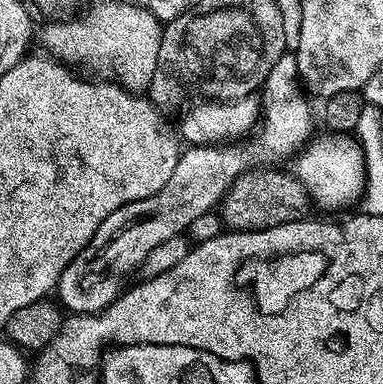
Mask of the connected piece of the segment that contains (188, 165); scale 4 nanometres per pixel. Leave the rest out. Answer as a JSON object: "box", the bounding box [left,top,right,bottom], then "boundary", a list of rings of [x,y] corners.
{"box":[56,52,316,315],"boundary":[[[290,52],[282,54],[280,60],[272,64],[272,72],[268,72],[260,87],[260,125],[256,130],[258,146],[215,144],[183,149],[172,177],[160,192],[144,200],[124,204],[112,212],[96,232],[94,243],[85,246],[66,265],[56,287],[57,301],[66,310],[70,309],[71,315],[99,314],[106,310],[123,293],[126,277],[141,267],[152,248],[163,240],[172,240],[172,236],[186,234],[194,220],[221,203],[241,174],[259,164],[282,164],[285,158],[290,160],[297,155],[315,133],[316,114],[310,111],[309,100],[298,76],[297,57]]]}

